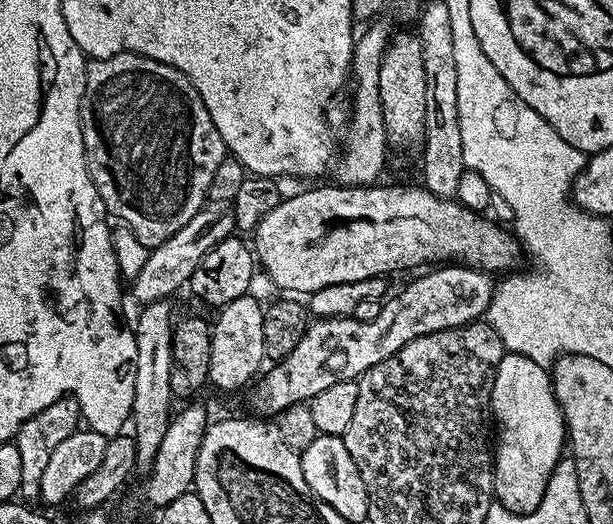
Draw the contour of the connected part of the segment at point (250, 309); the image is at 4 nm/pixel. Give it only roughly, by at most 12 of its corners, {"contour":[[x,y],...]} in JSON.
{"contour":[[247,293],[217,312],[210,387],[249,388],[267,362],[264,307]]}

